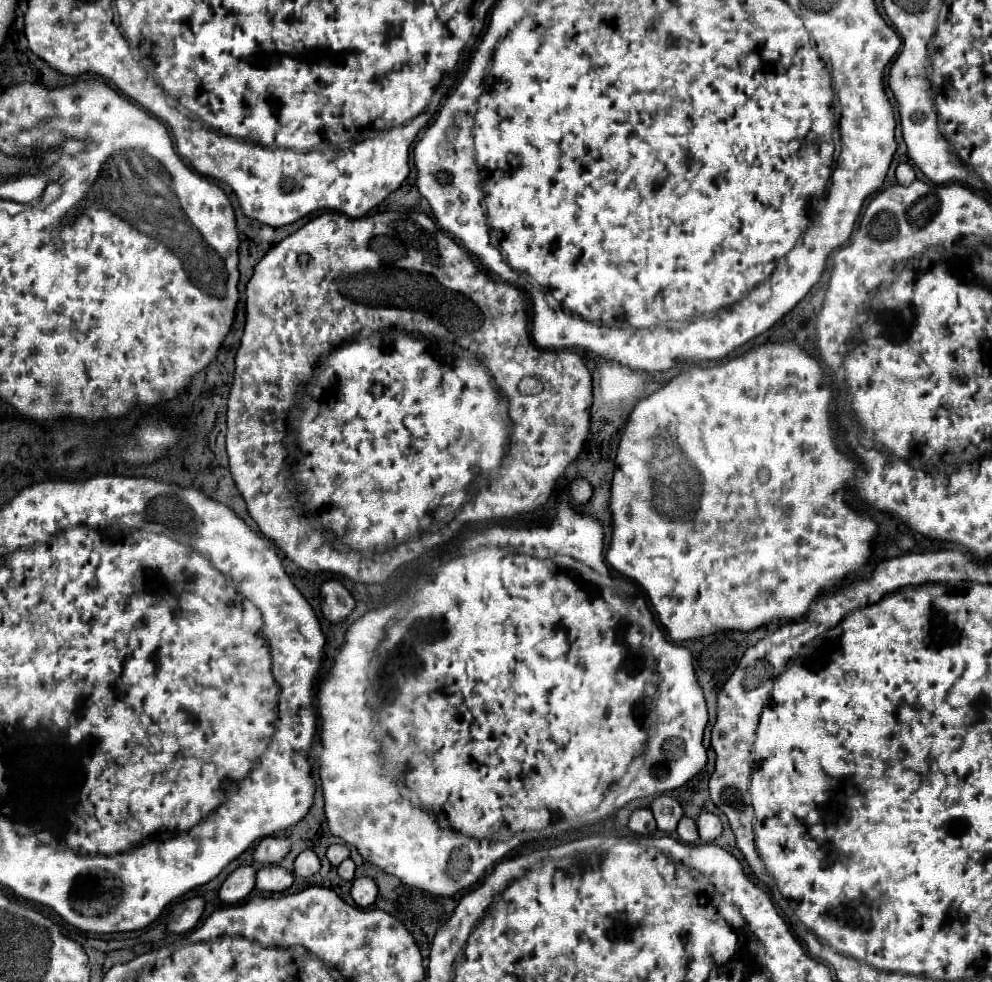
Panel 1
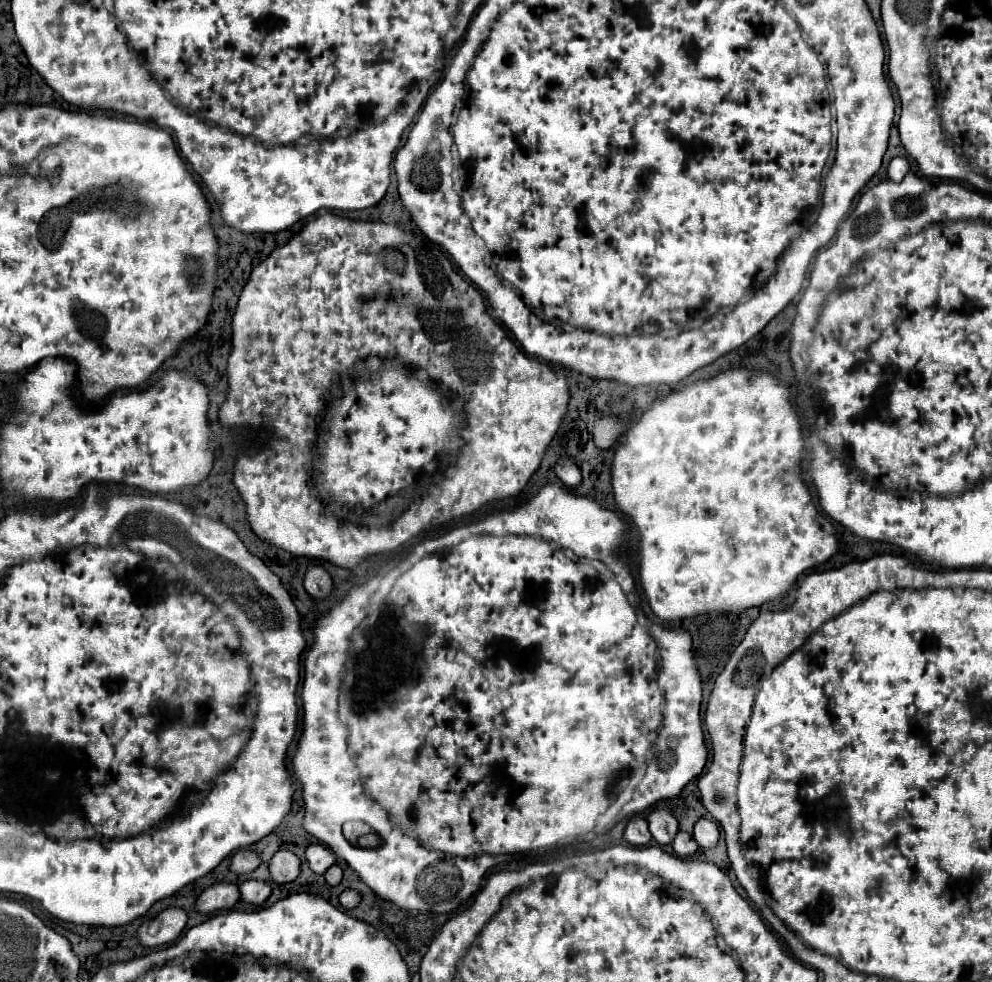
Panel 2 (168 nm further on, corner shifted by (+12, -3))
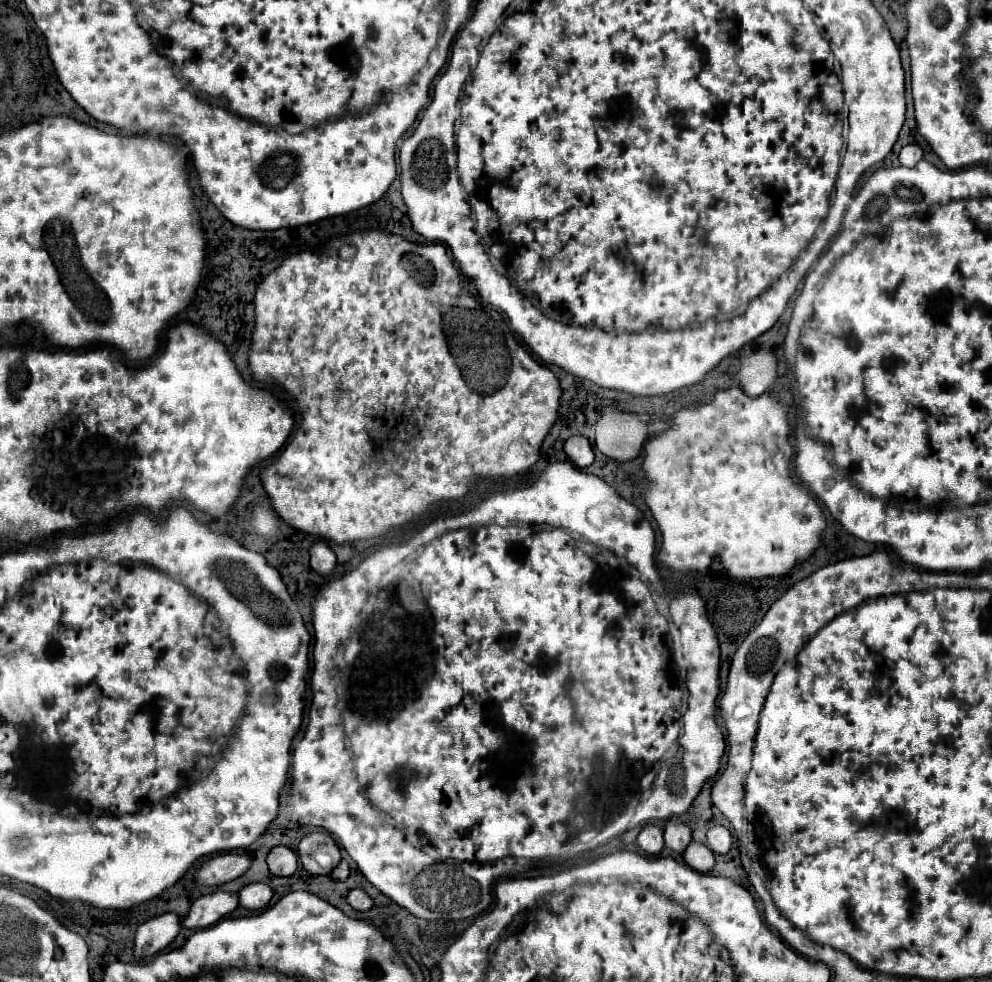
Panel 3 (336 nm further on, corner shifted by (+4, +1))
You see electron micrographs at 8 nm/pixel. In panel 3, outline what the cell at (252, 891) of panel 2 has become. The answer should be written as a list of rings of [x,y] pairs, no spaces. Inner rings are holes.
[[[250,883],[238,893],[238,901],[244,909],[262,911],[272,899],[272,889],[266,883]]]

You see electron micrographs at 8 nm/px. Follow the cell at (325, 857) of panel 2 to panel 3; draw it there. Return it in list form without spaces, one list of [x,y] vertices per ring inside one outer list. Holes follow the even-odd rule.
[[[308,833],[298,845],[298,857],[306,871],[314,875],[330,875],[330,871],[340,863],[340,849],[336,841],[324,833]]]

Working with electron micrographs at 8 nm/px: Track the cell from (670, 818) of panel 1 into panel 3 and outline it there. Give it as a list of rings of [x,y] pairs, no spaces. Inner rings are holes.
[[[670,819],[664,827],[664,839],[666,839],[666,847],[674,853],[680,853],[688,847],[688,843],[692,841],[690,835],[690,827],[686,827],[684,823],[680,823],[678,819]]]

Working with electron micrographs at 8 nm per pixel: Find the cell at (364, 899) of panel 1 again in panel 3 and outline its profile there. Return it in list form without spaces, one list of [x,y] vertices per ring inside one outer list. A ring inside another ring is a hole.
[[[352,889],[352,891],[348,893],[348,903],[350,903],[350,907],[356,909],[356,911],[368,911],[368,909],[374,905],[372,899],[370,899],[362,889]]]

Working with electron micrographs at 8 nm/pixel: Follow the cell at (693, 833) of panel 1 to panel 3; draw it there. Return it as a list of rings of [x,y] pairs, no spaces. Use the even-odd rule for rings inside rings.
[[[700,843],[688,845],[688,849],[684,851],[684,861],[698,873],[710,873],[716,865],[712,849],[708,849],[706,845],[700,845]]]

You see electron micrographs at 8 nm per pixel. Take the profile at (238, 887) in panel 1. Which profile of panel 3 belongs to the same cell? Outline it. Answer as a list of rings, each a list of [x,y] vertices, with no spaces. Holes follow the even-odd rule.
[[[216,891],[196,899],[190,907],[190,913],[182,919],[182,925],[188,929],[206,929],[218,923],[224,915],[232,913],[238,907],[236,893]]]

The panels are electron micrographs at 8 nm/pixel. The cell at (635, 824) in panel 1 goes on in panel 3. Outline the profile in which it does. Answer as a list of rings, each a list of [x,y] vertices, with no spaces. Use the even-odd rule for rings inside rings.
[[[654,823],[646,825],[640,835],[638,835],[638,845],[640,849],[644,849],[648,855],[658,855],[664,849],[664,837],[662,837],[662,829]]]

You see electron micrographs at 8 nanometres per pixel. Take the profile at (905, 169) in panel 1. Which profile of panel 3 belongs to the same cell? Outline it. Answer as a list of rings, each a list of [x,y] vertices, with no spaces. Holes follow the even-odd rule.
[[[912,143],[912,145],[902,147],[902,151],[900,151],[900,163],[904,167],[914,167],[920,159],[922,159],[922,147],[920,145]]]

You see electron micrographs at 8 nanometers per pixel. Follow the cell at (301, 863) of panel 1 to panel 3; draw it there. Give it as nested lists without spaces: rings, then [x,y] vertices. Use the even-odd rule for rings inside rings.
[[[280,845],[280,847],[274,847],[270,853],[268,853],[268,867],[270,867],[270,873],[272,875],[278,875],[278,877],[288,877],[296,871],[296,865],[298,865],[298,859],[294,855],[292,849]]]

